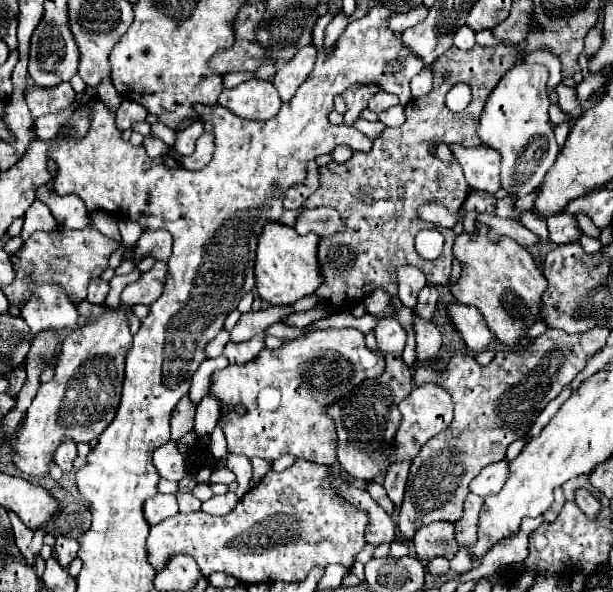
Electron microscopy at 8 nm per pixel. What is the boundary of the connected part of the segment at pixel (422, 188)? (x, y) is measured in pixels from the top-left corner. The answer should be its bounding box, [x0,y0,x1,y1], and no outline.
[303,44,521,310]

